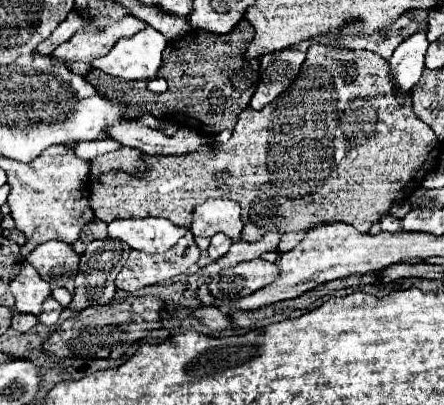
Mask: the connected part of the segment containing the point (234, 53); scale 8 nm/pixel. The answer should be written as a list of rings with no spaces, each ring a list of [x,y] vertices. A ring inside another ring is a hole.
[[[242,18],[242,22],[238,22],[238,26],[226,36],[210,34],[204,30],[190,30],[190,34],[178,40],[170,40],[170,52],[164,50],[160,70],[160,76],[168,80],[168,90],[162,94],[150,92],[142,80],[126,82],[122,78],[108,76],[102,70],[92,70],[86,80],[94,84],[106,98],[112,98],[114,102],[136,110],[128,114],[130,120],[136,120],[142,112],[176,124],[178,128],[190,128],[198,130],[198,134],[212,136],[236,126],[238,114],[248,106],[258,86],[260,60],[246,58],[246,46],[250,44],[252,36],[254,28]]]

